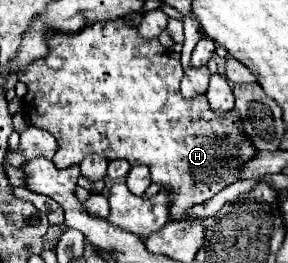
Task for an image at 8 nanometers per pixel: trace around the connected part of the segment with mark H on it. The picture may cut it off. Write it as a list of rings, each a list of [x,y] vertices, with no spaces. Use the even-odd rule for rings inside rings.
[[[121,18],[115,22],[87,26],[75,36],[51,34],[47,44],[49,54],[19,70],[19,80],[29,88],[23,98],[23,110],[29,122],[41,130],[47,130],[57,140],[53,164],[57,168],[69,168],[79,164],[91,152],[103,154],[107,160],[125,158],[131,166],[145,164],[151,170],[151,182],[161,184],[161,190],[171,198],[169,218],[175,222],[197,220],[207,228],[211,218],[195,218],[189,216],[187,210],[237,182],[241,168],[257,154],[253,142],[247,140],[235,110],[223,112],[217,118],[217,112],[211,110],[205,94],[185,100],[179,90],[183,78],[179,58],[171,52],[153,54],[153,48],[163,48],[159,40],[143,40],[137,26],[125,24]]]

